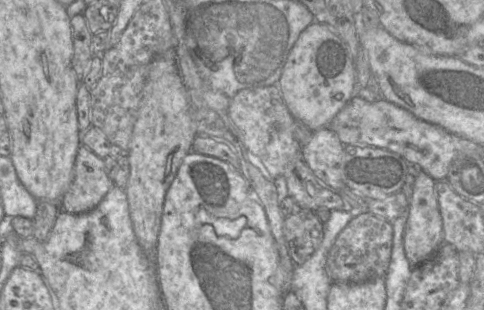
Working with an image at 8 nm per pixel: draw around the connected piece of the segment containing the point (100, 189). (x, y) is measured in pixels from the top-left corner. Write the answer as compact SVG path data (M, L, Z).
M84 145L77 151L73 180L61 199L61 210L83 214L94 209L114 186L105 172L104 159Z

